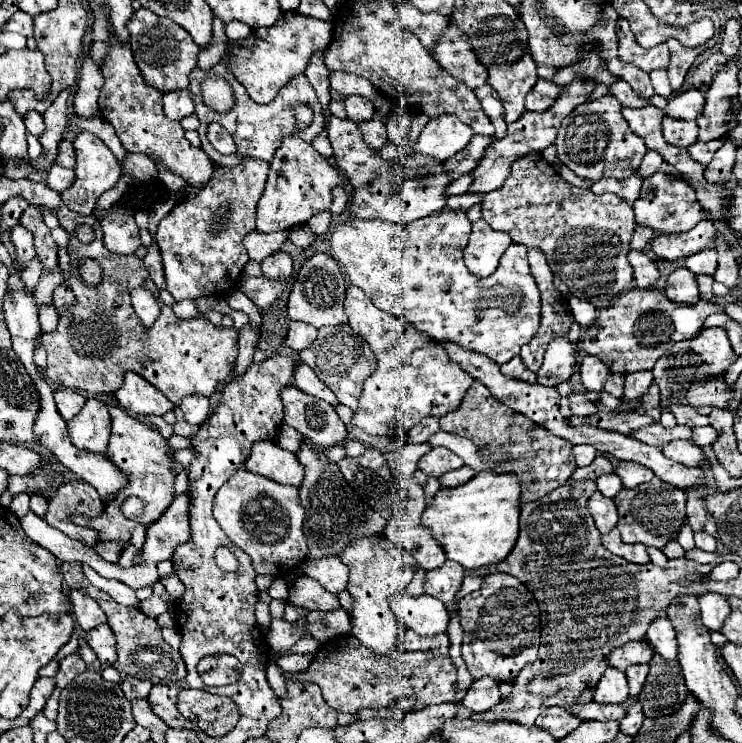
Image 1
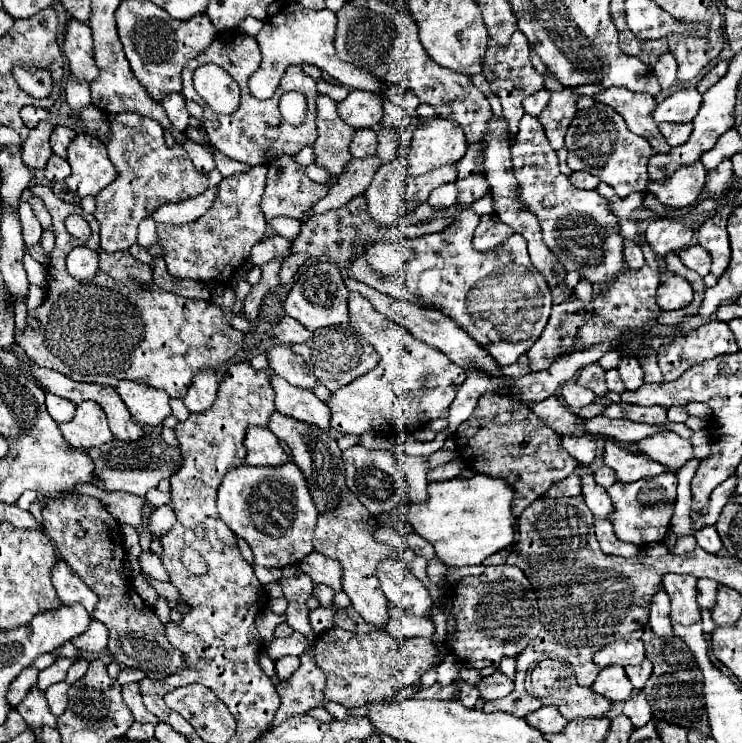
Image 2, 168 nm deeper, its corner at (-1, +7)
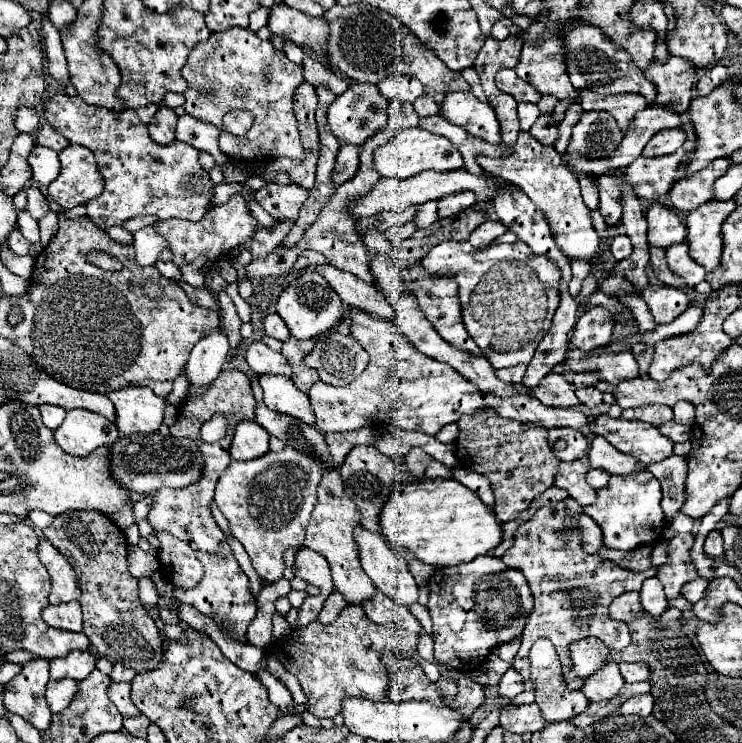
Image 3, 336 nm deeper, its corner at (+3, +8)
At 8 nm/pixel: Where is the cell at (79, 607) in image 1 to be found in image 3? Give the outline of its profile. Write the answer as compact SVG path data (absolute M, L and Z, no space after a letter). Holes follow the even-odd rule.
M41 539L39 541L39 559L45 565L45 569L51 575L51 593L49 593L49 603L51 605L59 605L59 603L69 603L73 599L77 599L79 587L77 587L77 577L75 571L69 567L69 563L65 561L65 557L59 555L59 551L47 541Z

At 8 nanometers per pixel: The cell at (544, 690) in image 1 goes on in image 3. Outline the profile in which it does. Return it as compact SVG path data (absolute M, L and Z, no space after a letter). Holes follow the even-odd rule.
M561 669L533 671L533 683L537 687L537 705L547 723L567 721L585 711L589 701L581 691L569 691L563 683Z

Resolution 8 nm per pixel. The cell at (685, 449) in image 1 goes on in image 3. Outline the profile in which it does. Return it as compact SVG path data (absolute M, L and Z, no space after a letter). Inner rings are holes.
M599 415L591 423L593 435L605 437L615 449L637 457L645 465L673 455L673 443L649 423L611 419L609 415Z

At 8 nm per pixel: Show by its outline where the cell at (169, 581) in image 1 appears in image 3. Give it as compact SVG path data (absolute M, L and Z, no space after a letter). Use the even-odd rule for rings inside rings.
M129 545L127 565L133 577L149 577L153 571L159 569L157 557L153 553L145 553L139 545Z

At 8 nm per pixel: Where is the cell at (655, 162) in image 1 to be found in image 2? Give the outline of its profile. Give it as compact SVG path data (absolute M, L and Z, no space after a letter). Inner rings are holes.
M697 160L695 164L677 168L661 182L649 180L647 190L653 192L663 204L683 208L693 204L701 196L705 188L705 172L705 166L701 164L701 160Z

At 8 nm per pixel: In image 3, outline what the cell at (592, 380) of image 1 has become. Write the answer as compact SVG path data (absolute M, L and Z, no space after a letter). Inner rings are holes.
M589 387L589 389L577 389L575 395L577 395L579 403L585 405L585 407L597 407L597 405L603 403L603 401L601 401L603 393L601 393L599 389L595 389L595 387Z

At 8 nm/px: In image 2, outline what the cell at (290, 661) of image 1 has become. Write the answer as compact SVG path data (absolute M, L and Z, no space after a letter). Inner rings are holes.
M283 656L281 660L277 660L275 668L277 668L277 678L279 680L289 678L299 668L299 658L297 656Z

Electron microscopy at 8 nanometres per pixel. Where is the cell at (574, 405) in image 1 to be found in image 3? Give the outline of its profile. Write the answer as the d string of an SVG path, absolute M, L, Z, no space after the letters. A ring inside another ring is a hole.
M559 373L545 375L545 379L541 379L541 383L535 389L537 391L533 391L533 395L537 395L537 399L549 407L573 407L573 405L577 405L575 387L571 383L567 383L567 379Z

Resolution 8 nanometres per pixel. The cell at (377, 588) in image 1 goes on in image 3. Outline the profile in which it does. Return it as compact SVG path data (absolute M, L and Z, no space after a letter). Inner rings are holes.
M329 469L317 489L317 505L311 513L309 525L307 525L307 537L305 537L305 547L321 553L329 567L331 567L331 577L335 583L335 589L347 599L347 603L357 603L371 599L375 593L373 581L361 571L359 559L357 559L357 543L353 539L353 527L359 523L357 507L355 503L345 495L343 491L343 481L337 469Z

